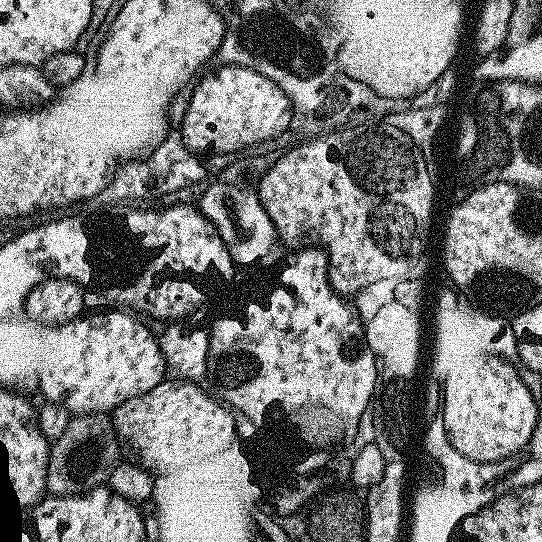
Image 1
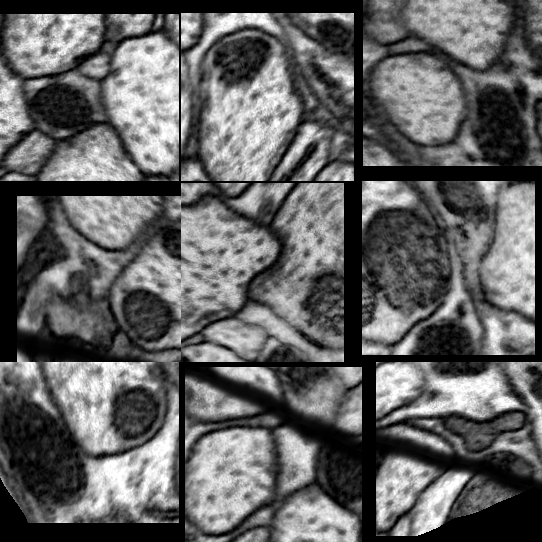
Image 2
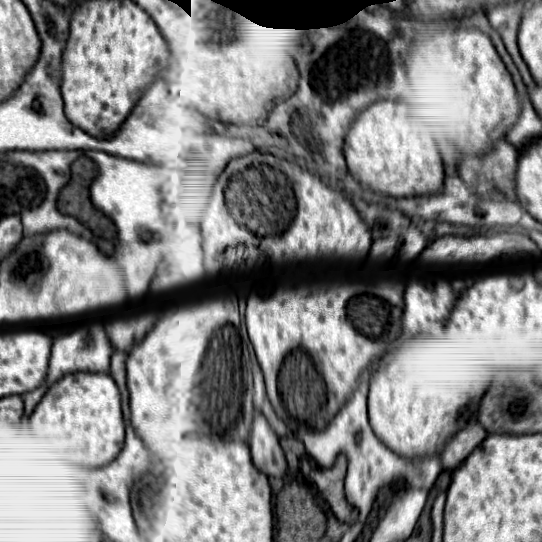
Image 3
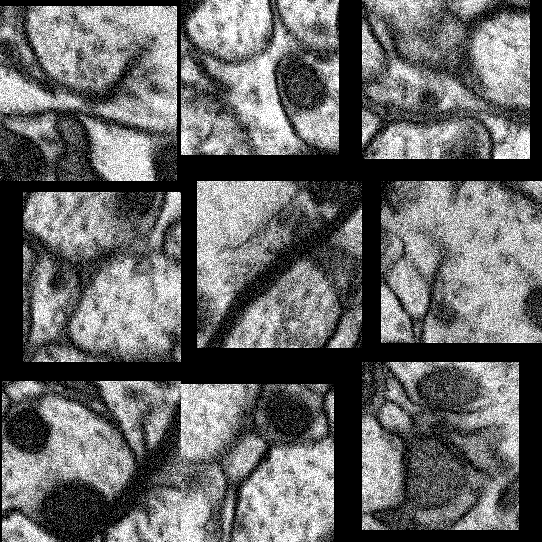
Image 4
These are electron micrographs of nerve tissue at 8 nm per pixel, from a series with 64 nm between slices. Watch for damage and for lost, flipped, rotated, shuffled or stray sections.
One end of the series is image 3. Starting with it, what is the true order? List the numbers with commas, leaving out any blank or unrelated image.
3, 1, 4, 2

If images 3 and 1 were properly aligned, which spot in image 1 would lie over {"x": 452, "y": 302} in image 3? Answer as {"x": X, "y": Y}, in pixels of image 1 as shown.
{"x": 161, "y": 347}

